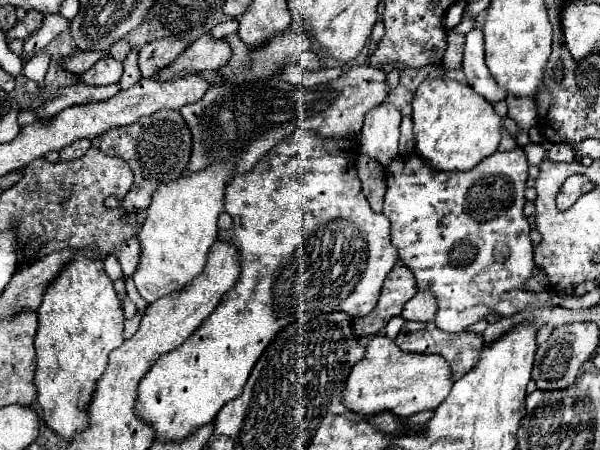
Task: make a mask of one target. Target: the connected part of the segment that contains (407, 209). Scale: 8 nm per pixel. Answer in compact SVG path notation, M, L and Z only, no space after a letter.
M520 147L512 149L512 151L496 151L490 157L486 157L478 167L474 167L472 171L464 171L464 173L444 173L444 171L436 171L430 169L428 163L424 163L416 153L402 157L398 155L388 167L386 167L386 183L388 183L388 191L386 191L386 199L384 199L384 215L392 221L392 243L396 245L398 253L400 253L400 261L412 269L416 283L418 283L418 291L432 291L438 299L438 313L436 313L436 327L448 333L458 333L464 331L468 325L480 321L486 317L488 311L498 311L500 315L514 315L522 309L526 309L528 305L538 305L538 307L550 307L550 293L530 293L524 291L522 285L530 279L530 273L534 269L534 249L530 243L530 221L524 215L524 189L526 189L526 179L528 179L528 161L526 155Z

